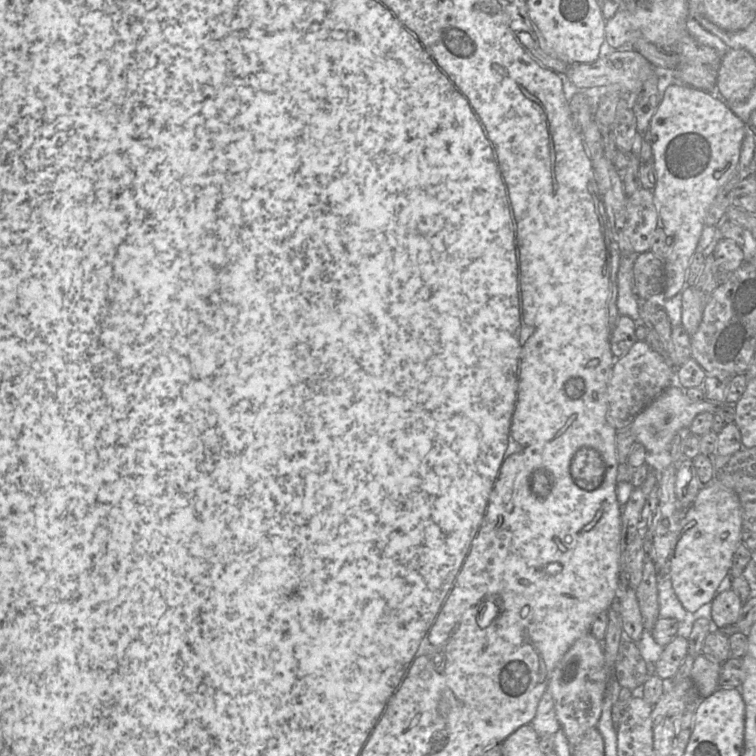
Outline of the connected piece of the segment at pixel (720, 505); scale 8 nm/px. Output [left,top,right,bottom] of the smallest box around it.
[669,480,742,612]

